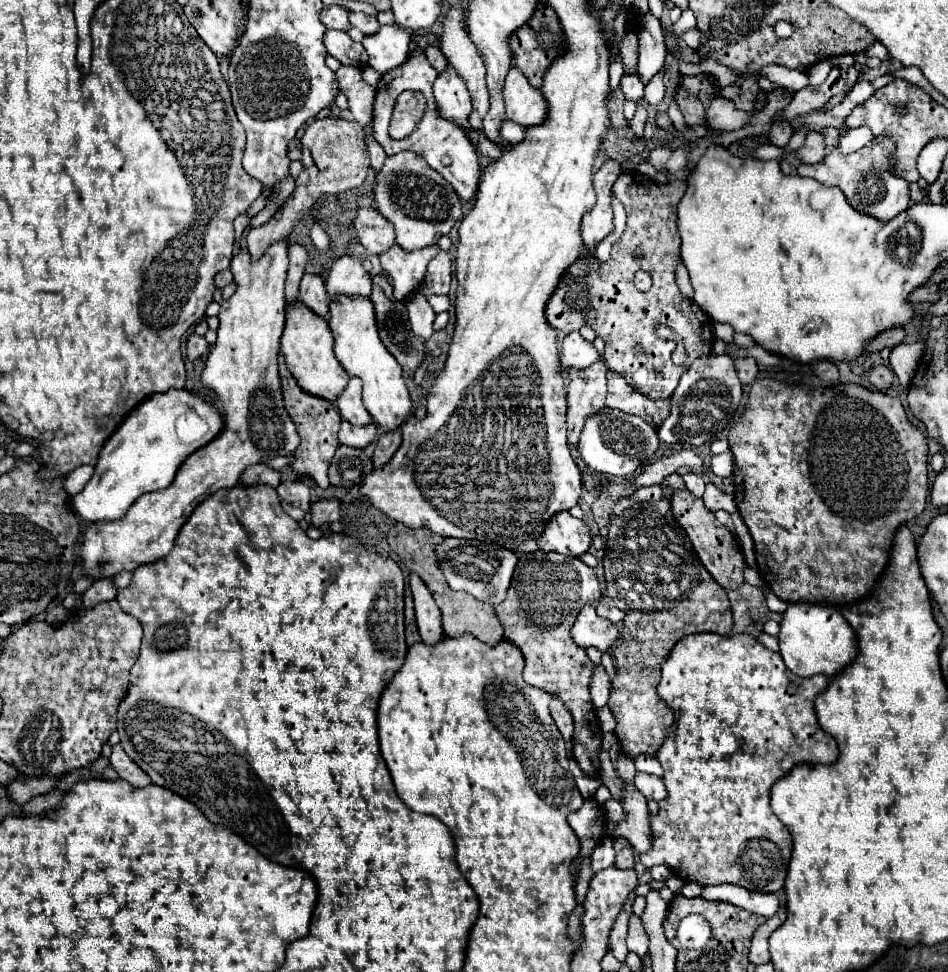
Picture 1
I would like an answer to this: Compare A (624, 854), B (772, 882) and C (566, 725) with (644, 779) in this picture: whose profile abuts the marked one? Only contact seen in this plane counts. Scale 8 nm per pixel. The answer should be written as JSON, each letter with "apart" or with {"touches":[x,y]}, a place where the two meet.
{"A":"apart","B":{"touches":[665,788]},"C":"apart"}

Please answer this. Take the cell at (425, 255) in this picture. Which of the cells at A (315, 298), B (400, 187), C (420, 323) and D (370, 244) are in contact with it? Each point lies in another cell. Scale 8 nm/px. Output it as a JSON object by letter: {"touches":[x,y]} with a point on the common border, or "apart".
{"A":"apart","B":{"touches":[416,249]},"C":{"touches":[410,295]},"D":{"touches":[387,250]}}

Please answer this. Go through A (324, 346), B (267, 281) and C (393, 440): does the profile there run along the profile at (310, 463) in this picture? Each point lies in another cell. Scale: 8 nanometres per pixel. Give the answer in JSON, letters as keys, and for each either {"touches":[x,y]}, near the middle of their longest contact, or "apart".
{"A":{"touches":[304,390]},"B":{"touches":[290,418]},"C":"apart"}

